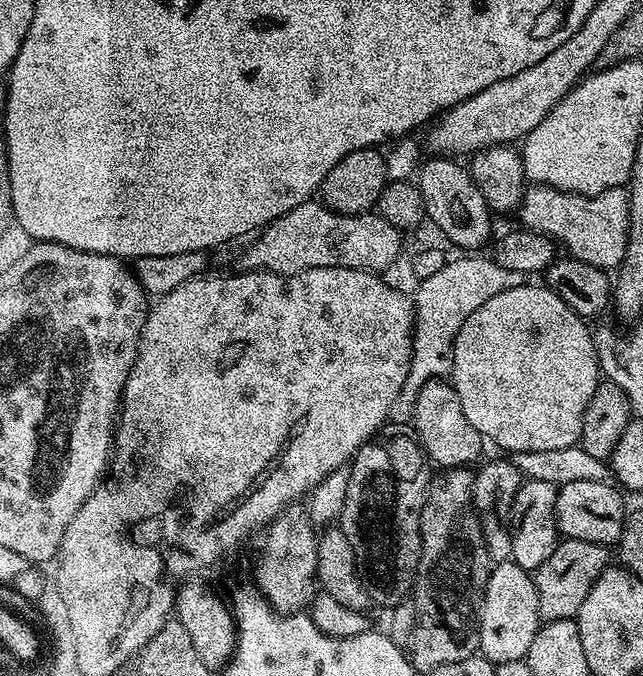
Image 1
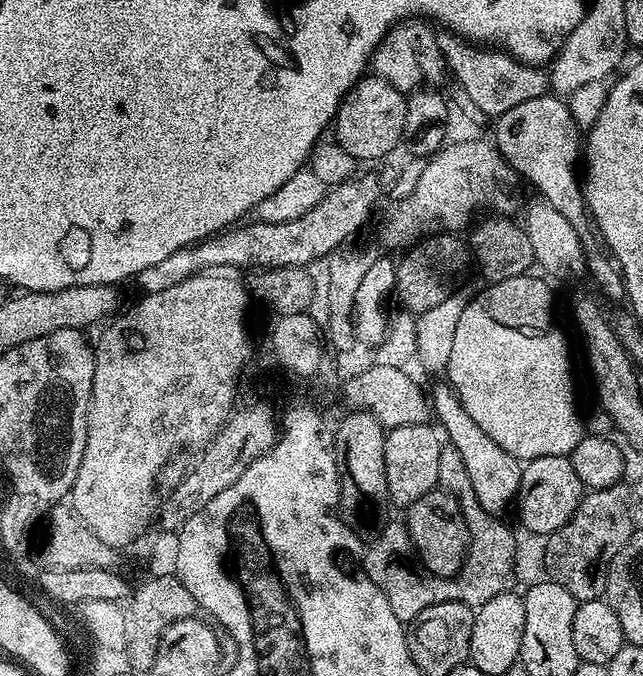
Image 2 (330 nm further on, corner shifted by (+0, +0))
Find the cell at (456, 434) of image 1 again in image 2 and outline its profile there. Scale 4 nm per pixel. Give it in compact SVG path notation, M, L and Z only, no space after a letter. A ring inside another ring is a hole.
M445 443L438 454L438 478L439 487L449 492L464 507L464 517L468 523L468 553L460 571L451 578L439 578L429 572L420 561L416 560L415 548L412 539L409 538L407 525L403 521L388 523L375 538L372 548L370 544L366 552L368 576L384 591L384 597L390 602L390 610L394 610L394 614L401 622L411 622L416 619L417 614L426 610L426 606L434 606L447 600L457 600L475 610L481 604L490 602L490 598L509 591L513 587L512 579L516 576L516 536L500 521L503 519L499 515L486 511L480 505L478 494L474 494L474 486L470 482L470 474L466 474L466 465L462 463L462 454L458 454L456 447L450 443Z

